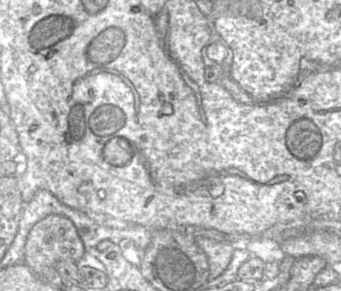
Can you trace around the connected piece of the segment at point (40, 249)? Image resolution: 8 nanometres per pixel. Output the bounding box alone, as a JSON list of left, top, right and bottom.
[23,215,85,275]

